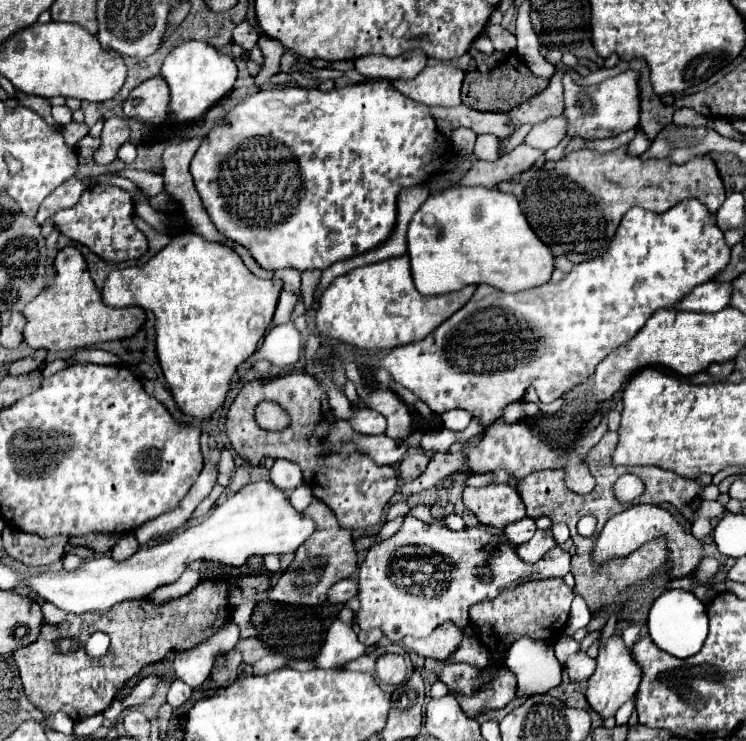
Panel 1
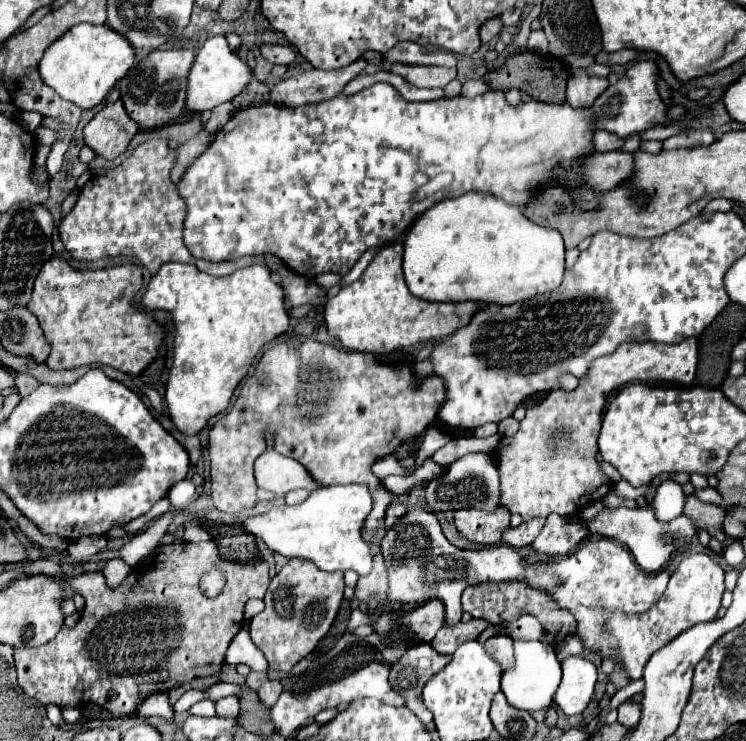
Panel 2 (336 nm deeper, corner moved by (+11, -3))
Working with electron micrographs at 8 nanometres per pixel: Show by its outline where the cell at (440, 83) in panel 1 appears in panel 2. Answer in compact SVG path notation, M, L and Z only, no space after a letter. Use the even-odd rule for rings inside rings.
M395 63L389 71L401 75L405 81L409 81L415 87L445 87L457 75L457 69L449 67L419 67L403 63Z

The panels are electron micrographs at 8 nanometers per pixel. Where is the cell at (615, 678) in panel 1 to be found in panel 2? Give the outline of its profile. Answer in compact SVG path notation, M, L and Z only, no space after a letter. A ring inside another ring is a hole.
M689 549L683 553L683 559L673 571L663 597L655 601L645 613L625 615L623 611L613 611L605 615L603 633L615 639L617 657L621 659L623 671L629 681L641 679L643 667L649 657L657 649L665 647L671 639L675 639L675 635L717 615L717 609L721 607L721 595L725 591L723 573L725 571L721 569L721 565L705 549Z

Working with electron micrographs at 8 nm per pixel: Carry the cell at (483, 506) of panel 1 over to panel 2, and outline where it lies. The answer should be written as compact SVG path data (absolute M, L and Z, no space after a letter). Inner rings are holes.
M473 507L457 509L455 525L459 533L473 543L495 545L501 541L501 531L509 527L509 511L505 511L505 507L497 507L493 511L483 511Z

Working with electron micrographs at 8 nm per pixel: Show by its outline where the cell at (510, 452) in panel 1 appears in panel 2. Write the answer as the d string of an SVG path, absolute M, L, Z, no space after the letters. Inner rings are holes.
M697 339L681 343L621 343L611 355L593 361L589 375L573 391L551 391L543 403L529 407L519 431L503 439L495 449L495 465L501 481L501 505L519 513L523 521L557 513L569 517L585 505L603 499L611 491L609 477L597 463L597 437L605 397L631 381L675 381L691 385L697 369Z

